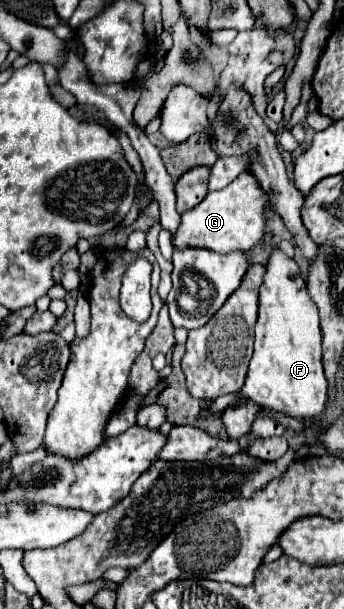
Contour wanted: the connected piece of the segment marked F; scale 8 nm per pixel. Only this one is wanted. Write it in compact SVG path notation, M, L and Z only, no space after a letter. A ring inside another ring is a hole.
M273 249L265 263L265 279L259 289L259 319L255 323L255 351L249 363L249 373L243 391L223 395L214 400L209 406L212 413L222 412L236 399L253 399L267 409L281 411L283 415L297 419L311 419L325 409L327 403L327 379L321 363L321 327L319 315L289 315L289 311L317 311L317 305L309 297L307 285L299 273L299 265L295 259L287 257L283 251Z

